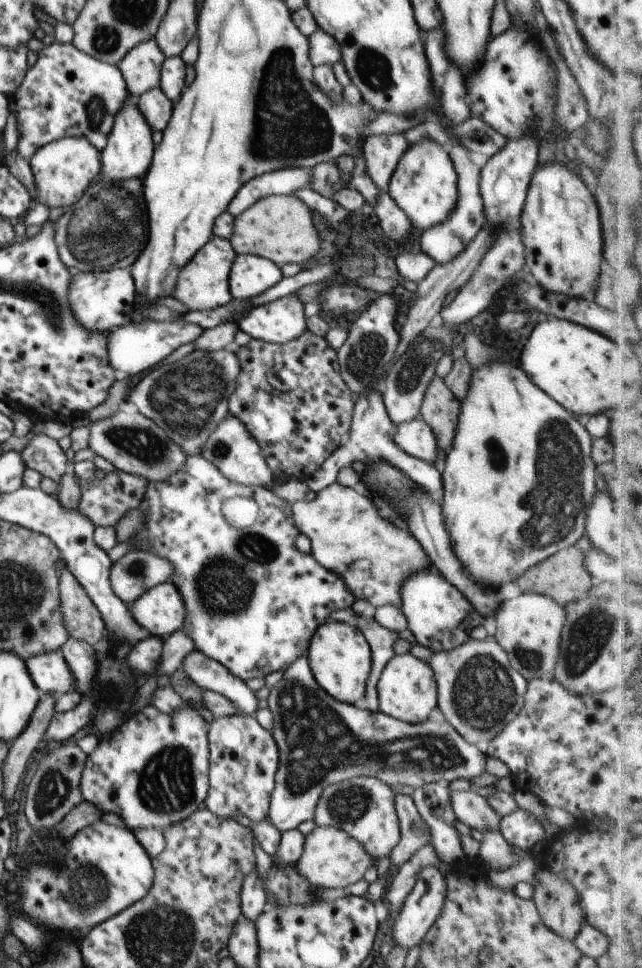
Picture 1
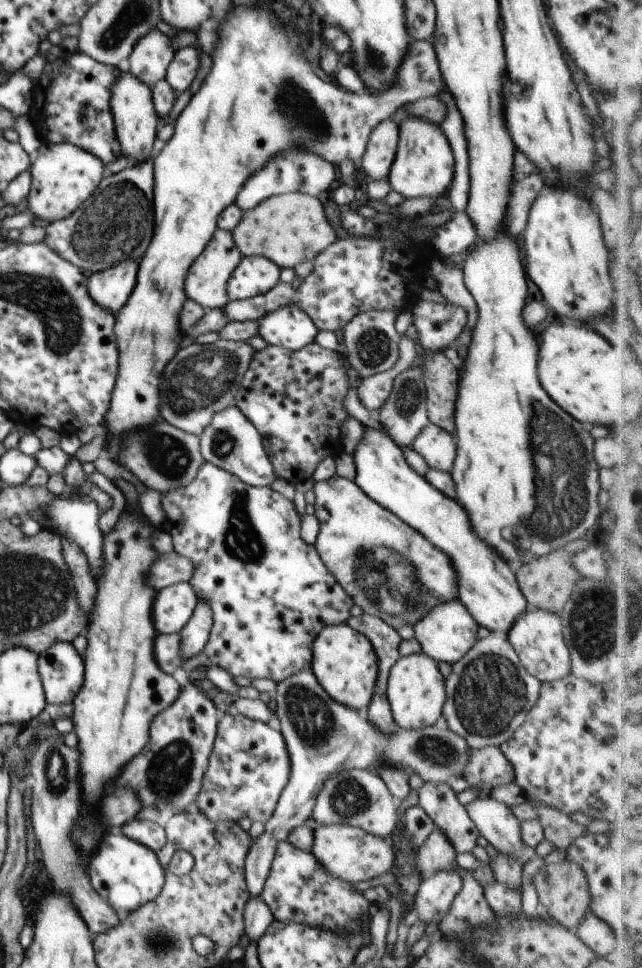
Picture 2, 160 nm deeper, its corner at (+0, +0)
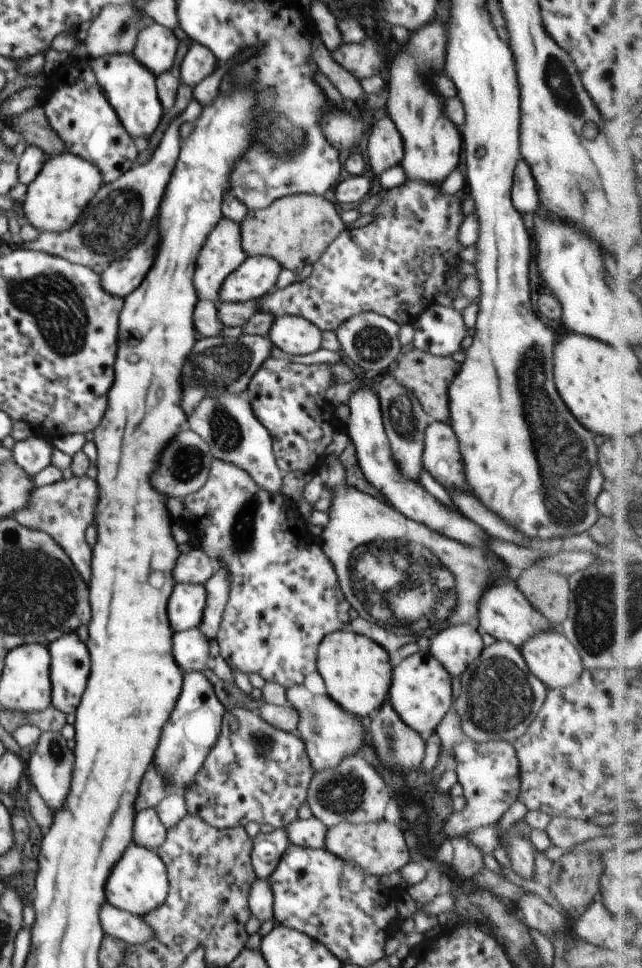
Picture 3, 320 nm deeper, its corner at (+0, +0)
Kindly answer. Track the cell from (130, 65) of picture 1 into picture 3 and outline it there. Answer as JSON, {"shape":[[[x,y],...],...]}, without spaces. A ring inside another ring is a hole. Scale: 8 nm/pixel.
{"shape":[[[149,20],[138,34],[133,56],[158,77],[172,68],[180,38],[177,31]]]}

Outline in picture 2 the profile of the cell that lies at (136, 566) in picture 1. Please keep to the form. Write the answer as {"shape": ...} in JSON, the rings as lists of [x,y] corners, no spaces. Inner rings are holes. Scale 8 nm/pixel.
{"shape":[[[176,551],[160,554],[149,569],[147,583],[156,591],[176,583],[188,583],[194,574],[194,563]]]}

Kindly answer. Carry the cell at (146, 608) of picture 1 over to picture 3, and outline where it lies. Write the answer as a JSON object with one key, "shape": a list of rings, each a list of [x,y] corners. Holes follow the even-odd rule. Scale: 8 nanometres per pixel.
{"shape":[[[177,583],[172,590],[168,612],[172,628],[178,631],[198,628],[206,606],[206,590],[203,585]]]}

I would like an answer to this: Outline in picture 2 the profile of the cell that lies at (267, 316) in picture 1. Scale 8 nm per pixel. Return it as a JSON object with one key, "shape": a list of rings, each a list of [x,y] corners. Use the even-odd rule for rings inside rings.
{"shape":[[[296,305],[283,306],[264,315],[259,321],[259,336],[268,345],[284,347],[291,351],[316,342],[319,328],[312,319]]]}

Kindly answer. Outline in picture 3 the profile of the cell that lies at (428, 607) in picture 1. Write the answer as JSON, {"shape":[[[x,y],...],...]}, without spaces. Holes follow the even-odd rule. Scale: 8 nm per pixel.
{"shape":[[[473,624],[449,626],[429,640],[428,652],[451,676],[460,676],[484,648],[484,635]]]}

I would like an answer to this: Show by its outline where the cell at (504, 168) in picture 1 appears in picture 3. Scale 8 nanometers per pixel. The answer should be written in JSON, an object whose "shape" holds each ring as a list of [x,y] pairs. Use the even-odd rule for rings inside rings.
{"shape":[[[431,303],[413,321],[415,349],[433,356],[452,357],[462,351],[461,344],[467,336],[463,316],[454,308]]]}

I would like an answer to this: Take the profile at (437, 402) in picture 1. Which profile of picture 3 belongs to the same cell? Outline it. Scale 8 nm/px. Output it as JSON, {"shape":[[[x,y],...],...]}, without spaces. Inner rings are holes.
{"shape":[[[408,350],[402,358],[387,372],[394,376],[396,380],[400,380],[400,384],[404,384],[404,388],[412,390],[413,396],[420,400],[422,409],[431,417],[433,421],[448,423],[450,420],[450,396],[448,396],[448,388],[452,384],[452,380],[456,378],[456,374],[460,372],[461,363],[456,362],[450,356],[440,357],[433,356],[422,350]]]}

